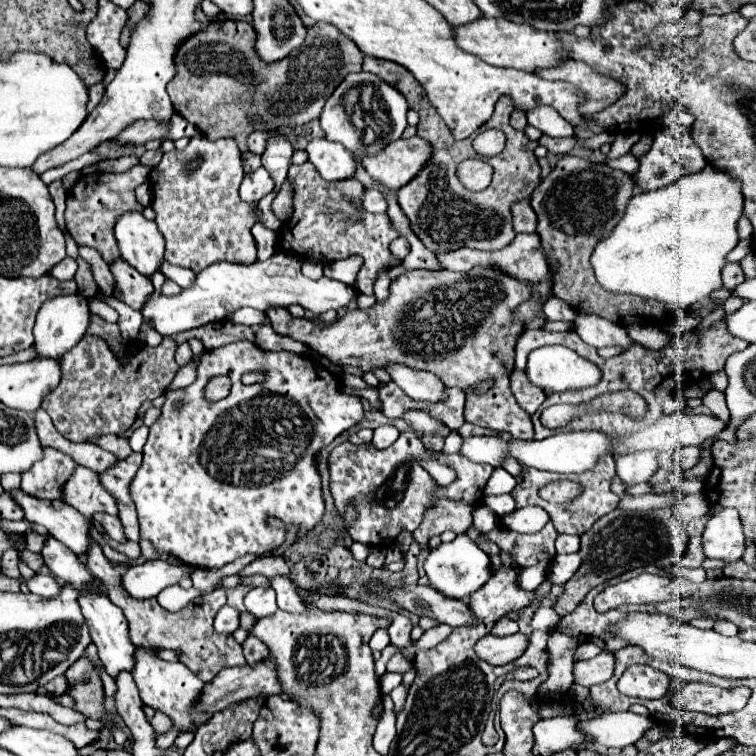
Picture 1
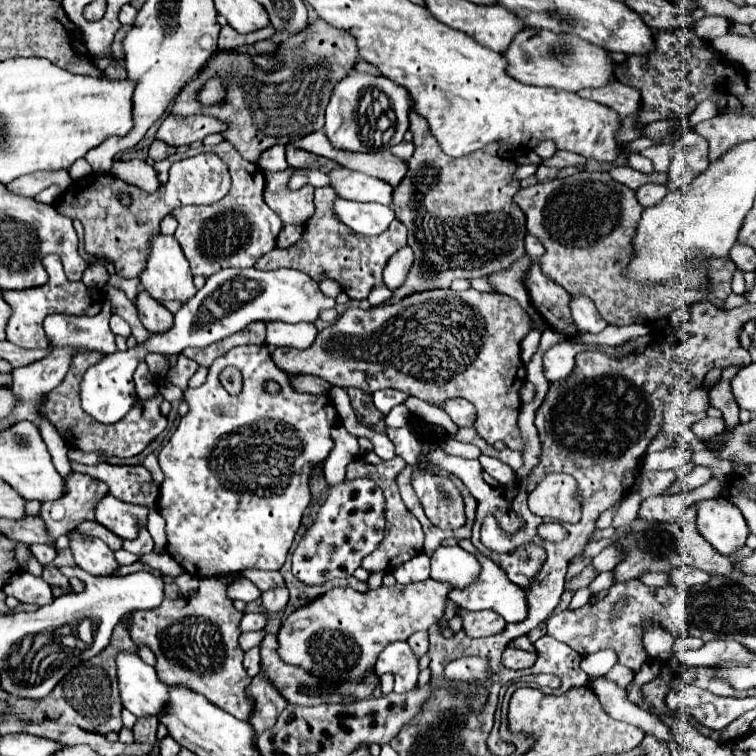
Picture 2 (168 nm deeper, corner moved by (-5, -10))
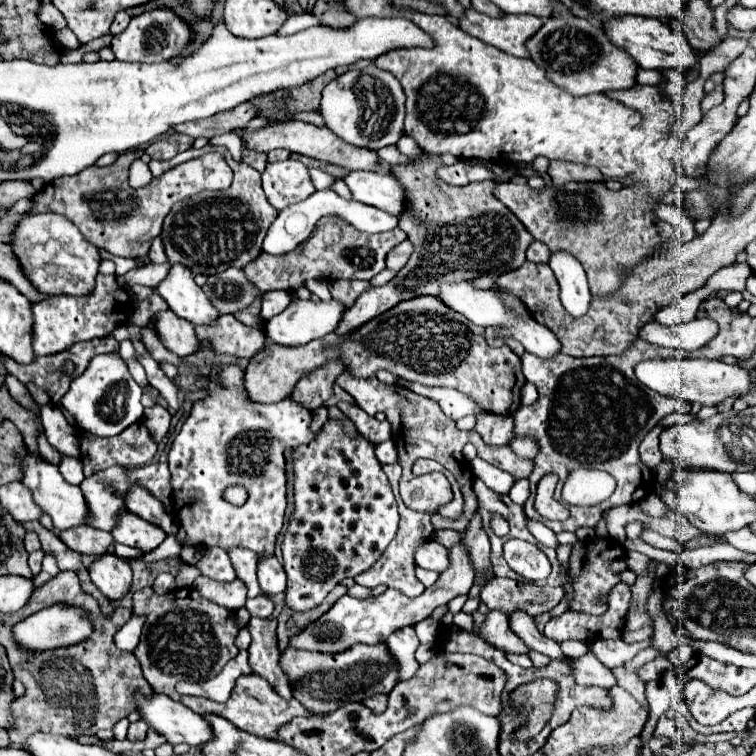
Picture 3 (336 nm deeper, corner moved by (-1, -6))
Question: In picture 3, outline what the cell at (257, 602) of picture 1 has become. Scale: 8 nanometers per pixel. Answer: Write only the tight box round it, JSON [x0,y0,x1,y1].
[258,555,286,595]

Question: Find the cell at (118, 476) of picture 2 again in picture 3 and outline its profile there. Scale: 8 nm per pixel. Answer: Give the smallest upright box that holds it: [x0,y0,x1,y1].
[126,487,178,535]

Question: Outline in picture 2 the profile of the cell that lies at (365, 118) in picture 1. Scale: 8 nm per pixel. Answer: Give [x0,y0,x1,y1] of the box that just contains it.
[324,71,410,151]

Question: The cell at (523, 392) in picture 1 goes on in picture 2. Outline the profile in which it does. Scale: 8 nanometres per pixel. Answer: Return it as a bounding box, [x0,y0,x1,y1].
[519,381,536,405]

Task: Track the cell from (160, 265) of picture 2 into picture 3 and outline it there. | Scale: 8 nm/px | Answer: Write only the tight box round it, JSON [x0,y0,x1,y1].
[156,265,220,325]

